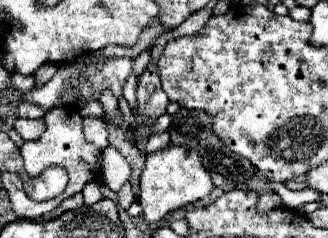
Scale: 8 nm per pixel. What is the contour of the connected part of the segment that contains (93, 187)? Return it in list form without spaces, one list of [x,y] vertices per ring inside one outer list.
[[[91,180],[89,184],[85,184],[85,188],[83,188],[83,198],[85,198],[85,206],[91,206],[91,204],[95,204],[95,202],[99,202],[103,196],[101,196],[101,190],[99,190],[101,186],[95,182],[95,180]]]

